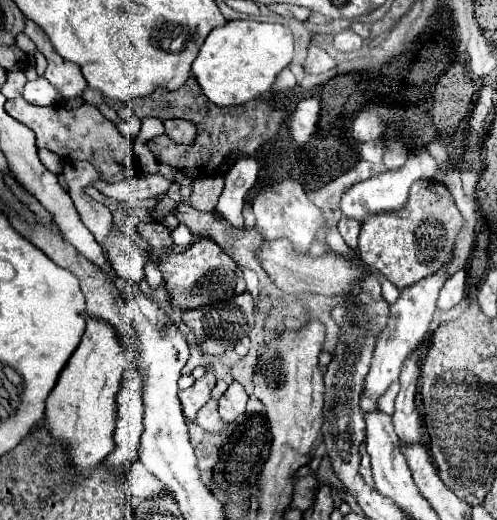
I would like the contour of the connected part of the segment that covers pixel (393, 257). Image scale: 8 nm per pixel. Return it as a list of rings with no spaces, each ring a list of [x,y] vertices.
[[[418,181],[410,189],[410,201],[398,213],[366,217],[358,239],[358,253],[364,265],[382,273],[398,289],[406,289],[442,267],[464,225],[464,215],[458,211],[454,197],[442,183]]]

